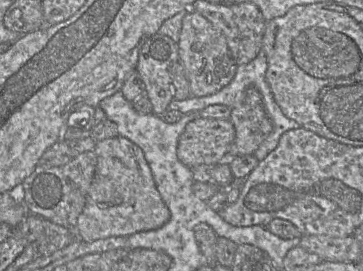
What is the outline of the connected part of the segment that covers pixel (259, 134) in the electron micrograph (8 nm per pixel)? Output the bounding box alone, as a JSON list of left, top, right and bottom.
[227,87,273,159]

